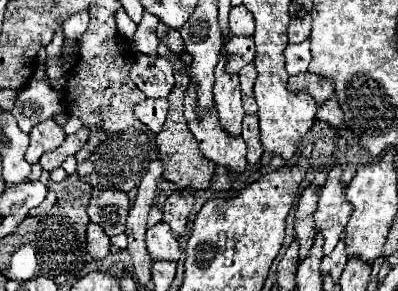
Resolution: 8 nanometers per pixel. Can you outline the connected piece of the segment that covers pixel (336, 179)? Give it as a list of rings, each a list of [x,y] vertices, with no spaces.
[[[338,165],[330,169],[328,179],[320,189],[318,209],[314,213],[314,229],[316,233],[324,235],[324,247],[322,247],[324,255],[332,253],[332,247],[336,247],[352,213],[352,207],[344,197],[340,175],[342,175],[342,169]]]

